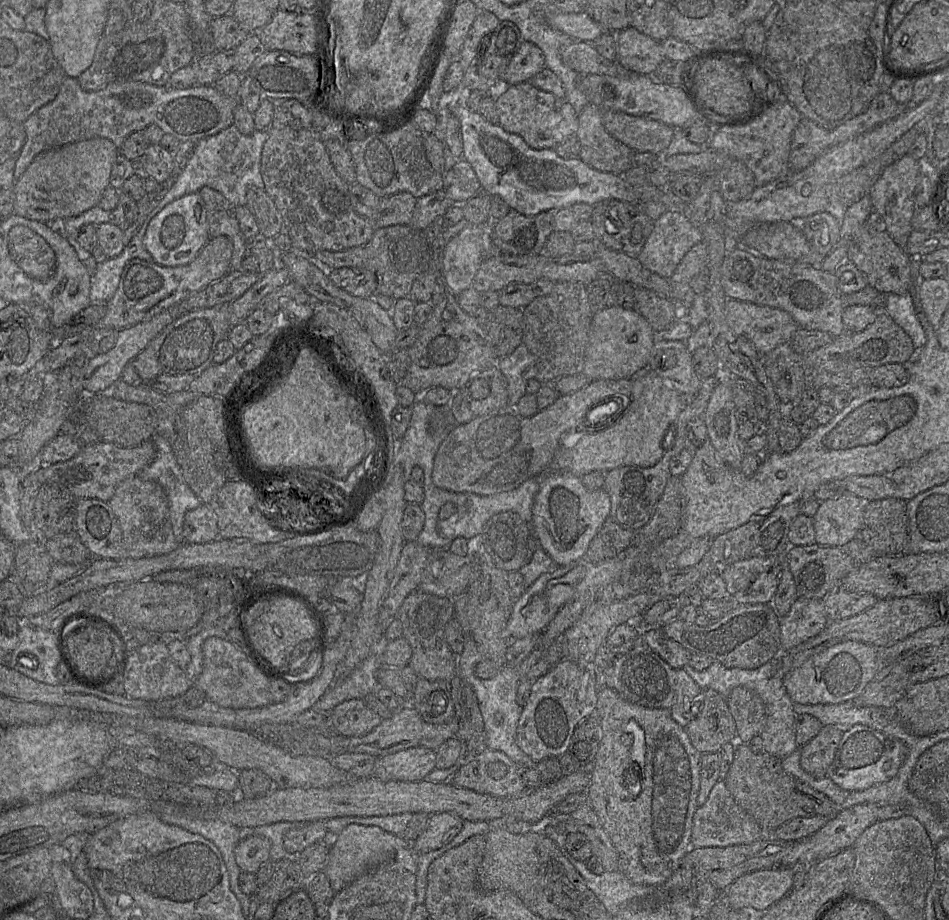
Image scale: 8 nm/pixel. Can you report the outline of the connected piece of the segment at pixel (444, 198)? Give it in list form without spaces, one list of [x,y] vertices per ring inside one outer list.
[[[443,190],[418,198],[410,226],[418,230],[425,230],[437,217],[443,216],[454,204]]]

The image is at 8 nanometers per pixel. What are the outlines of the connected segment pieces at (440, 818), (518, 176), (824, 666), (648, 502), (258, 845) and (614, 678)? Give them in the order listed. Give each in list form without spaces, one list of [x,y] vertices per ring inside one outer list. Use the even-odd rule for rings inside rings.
[[[431,814],[426,829],[412,842],[417,853],[437,850],[450,842],[462,829],[463,820],[453,814]]]
[[[447,98],[447,108],[460,121],[463,144],[462,158],[473,168],[481,184],[481,189],[489,195],[500,196],[511,210],[521,214],[533,216],[543,211],[558,211],[562,208],[570,208],[576,203],[586,203],[594,206],[610,199],[628,203],[655,201],[664,204],[667,211],[679,211],[681,213],[684,212],[685,205],[688,204],[671,195],[665,189],[653,186],[650,183],[642,186],[632,186],[624,180],[622,175],[596,170],[585,164],[579,157],[563,159],[557,155],[554,149],[533,149],[522,137],[505,131],[499,124],[488,122],[478,112],[469,110],[465,103],[458,103],[458,101]]]
[[[844,641],[811,656],[800,667],[783,676],[785,689],[794,703],[840,704],[859,696],[882,667],[877,648],[858,641]]]
[[[712,376],[703,380],[693,402],[681,410],[677,420],[674,445],[665,451],[662,458],[652,467],[621,466],[605,473],[604,490],[611,500],[610,518],[626,530],[636,532],[649,521],[654,507],[660,499],[666,484],[671,477],[669,463],[685,447],[686,426],[695,418],[703,417],[708,406],[709,399],[719,383],[719,377]]]
[[[245,837],[234,849],[236,864],[242,872],[255,874],[263,864],[270,861],[270,848],[270,841],[264,837]]]
[[[639,643],[628,653],[616,655],[613,664],[603,670],[593,669],[597,692],[602,688],[615,690],[626,701],[647,708],[666,708],[680,726],[690,721],[690,704],[702,690],[683,668],[670,667],[645,643]]]

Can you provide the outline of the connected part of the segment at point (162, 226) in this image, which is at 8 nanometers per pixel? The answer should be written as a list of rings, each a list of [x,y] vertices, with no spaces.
[[[194,192],[170,202],[150,221],[143,244],[155,263],[176,267],[193,261],[209,239],[205,205],[199,193]]]

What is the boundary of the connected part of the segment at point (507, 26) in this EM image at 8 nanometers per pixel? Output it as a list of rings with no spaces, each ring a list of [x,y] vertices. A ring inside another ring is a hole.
[[[500,21],[487,37],[478,57],[478,72],[488,80],[501,81],[503,74],[523,43],[518,27],[511,21]]]

